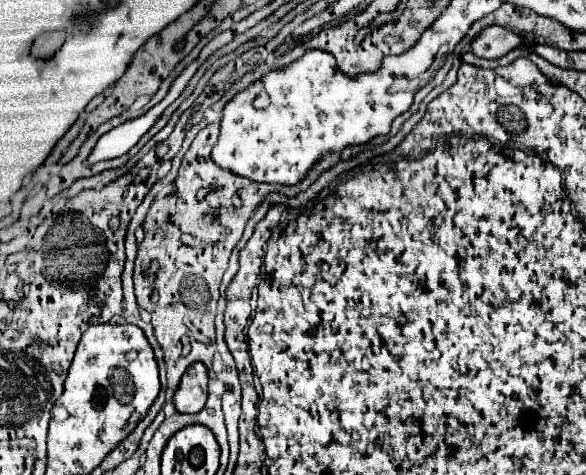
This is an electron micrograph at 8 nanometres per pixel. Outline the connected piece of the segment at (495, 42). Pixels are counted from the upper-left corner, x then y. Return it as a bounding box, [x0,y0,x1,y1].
[471,25,523,59]

